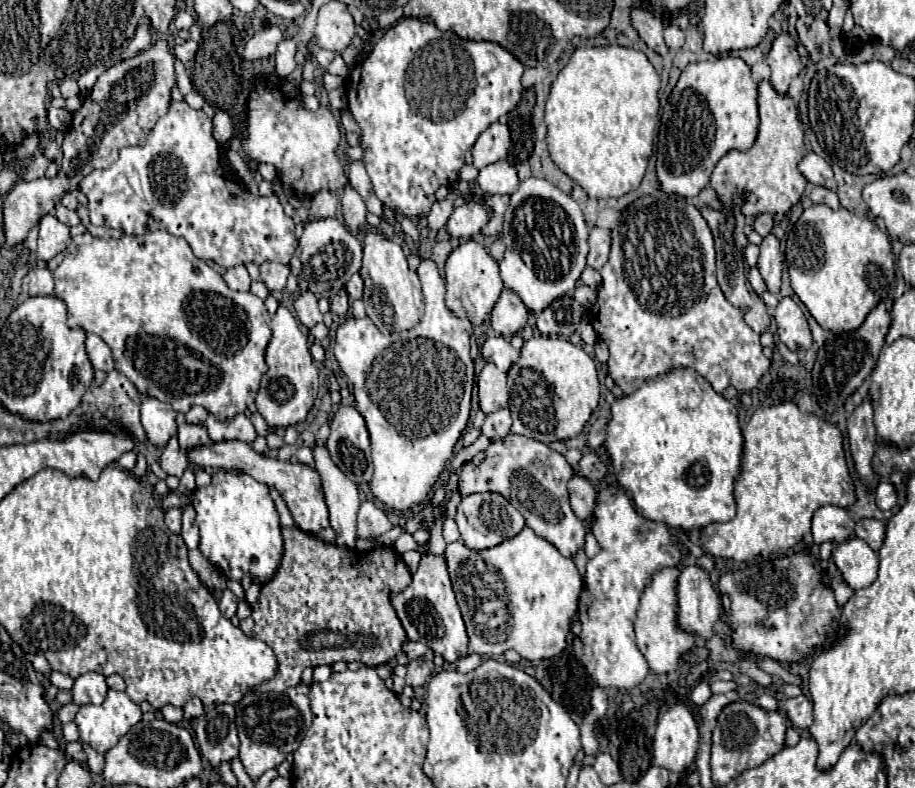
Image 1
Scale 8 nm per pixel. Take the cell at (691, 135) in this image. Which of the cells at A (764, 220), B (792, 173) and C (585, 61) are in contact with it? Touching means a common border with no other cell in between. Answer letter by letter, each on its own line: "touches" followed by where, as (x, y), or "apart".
A: apart
B: touches (750, 146)
C: touches (657, 132)

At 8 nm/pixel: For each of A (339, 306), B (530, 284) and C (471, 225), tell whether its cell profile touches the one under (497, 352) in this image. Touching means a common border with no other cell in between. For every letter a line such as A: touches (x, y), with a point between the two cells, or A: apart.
A: apart
B: apart
C: apart

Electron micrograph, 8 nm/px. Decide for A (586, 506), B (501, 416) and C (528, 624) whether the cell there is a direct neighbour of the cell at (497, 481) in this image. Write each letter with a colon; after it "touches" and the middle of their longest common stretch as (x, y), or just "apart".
A: touches (569, 501)
B: touches (500, 439)
C: touches (548, 541)

